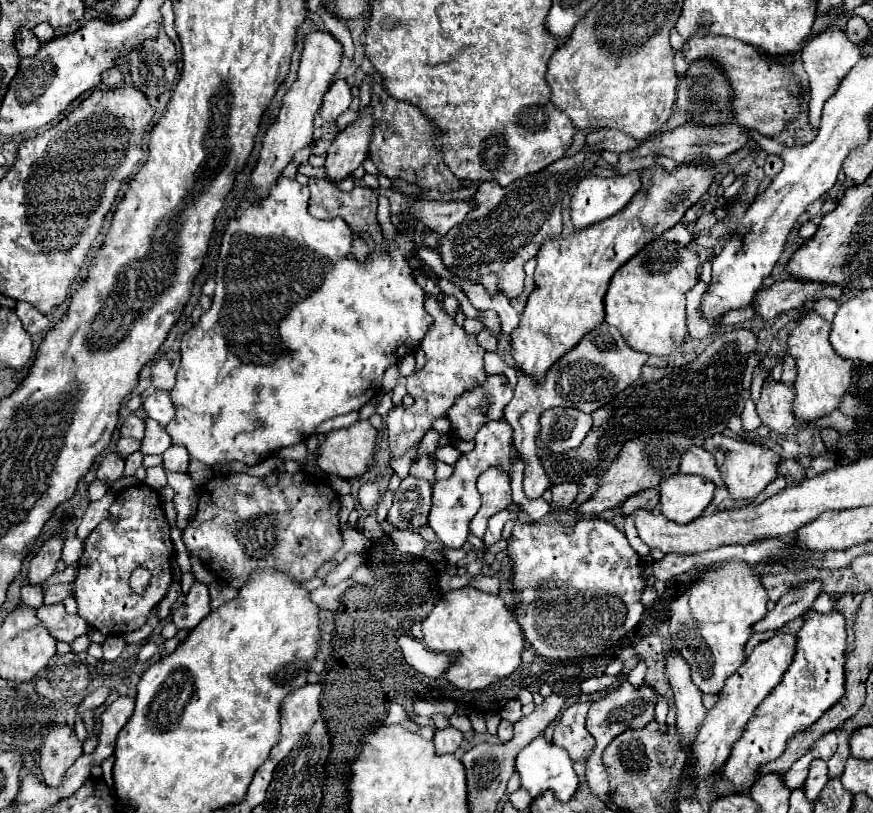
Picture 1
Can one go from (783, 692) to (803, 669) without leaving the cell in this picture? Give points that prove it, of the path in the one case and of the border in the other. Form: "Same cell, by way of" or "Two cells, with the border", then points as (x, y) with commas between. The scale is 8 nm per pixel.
Same cell, by way of (787, 691), (790, 681)

